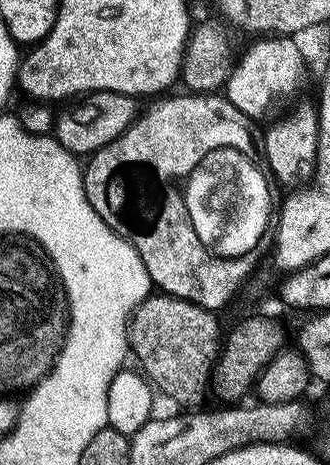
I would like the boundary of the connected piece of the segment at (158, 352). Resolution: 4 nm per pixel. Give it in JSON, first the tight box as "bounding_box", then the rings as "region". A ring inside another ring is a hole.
{"bounding_box":[130,297,225,408],"region":[[[150,297],[141,307],[143,322],[130,323],[130,353],[139,361],[142,371],[152,387],[161,395],[172,398],[179,408],[199,408],[203,401],[208,401],[211,372],[221,355],[225,342],[225,330],[219,327],[214,313],[188,301],[186,297],[158,298]]]}

